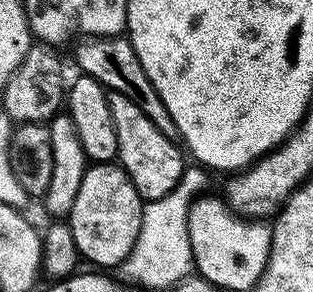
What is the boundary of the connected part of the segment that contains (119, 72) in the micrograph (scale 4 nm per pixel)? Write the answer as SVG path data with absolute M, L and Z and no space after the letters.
M86 36L81 39L78 46L78 66L87 78L94 78L99 84L106 87L107 91L115 94L127 94L139 108L160 128L164 133L175 133L174 121L166 111L166 103L160 100L156 88L148 80L144 72L144 64L140 64L140 56L136 56L136 48L132 48L129 37L103 38L101 36Z

